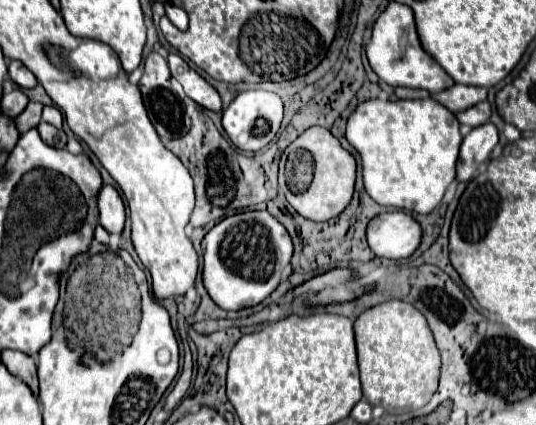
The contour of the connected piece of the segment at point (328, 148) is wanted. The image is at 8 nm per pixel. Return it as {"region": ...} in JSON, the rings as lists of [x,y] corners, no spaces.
{"region":[[[313,126],[309,130],[305,130],[293,142],[293,148],[307,150],[315,158],[315,166],[321,164],[321,172],[313,168],[313,180],[311,180],[309,188],[305,188],[305,192],[287,192],[287,188],[283,188],[287,202],[295,208],[295,212],[299,212],[303,218],[313,220],[313,222],[325,222],[325,220],[339,216],[347,208],[349,200],[353,198],[355,170],[357,170],[355,156],[351,152],[347,152],[341,146],[341,142],[327,128],[321,128],[321,126]]]}

